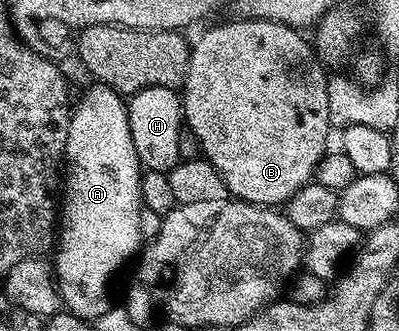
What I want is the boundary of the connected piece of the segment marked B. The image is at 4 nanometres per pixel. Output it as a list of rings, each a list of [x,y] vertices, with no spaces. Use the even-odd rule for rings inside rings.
[[[239,17],[236,20],[236,23],[219,23],[216,27],[209,28],[199,40],[194,40],[187,66],[187,76],[181,88],[185,126],[193,129],[193,133],[197,133],[202,158],[208,159],[217,169],[217,173],[221,173],[228,192],[234,198],[260,205],[283,205],[293,198],[303,186],[312,182],[317,165],[323,160],[324,154],[328,150],[327,131],[332,130],[329,117],[329,93],[327,92],[329,75],[324,64],[317,58],[314,46],[308,40],[306,43],[299,36],[302,34],[296,28],[286,27],[283,23],[275,23],[272,19]]]

